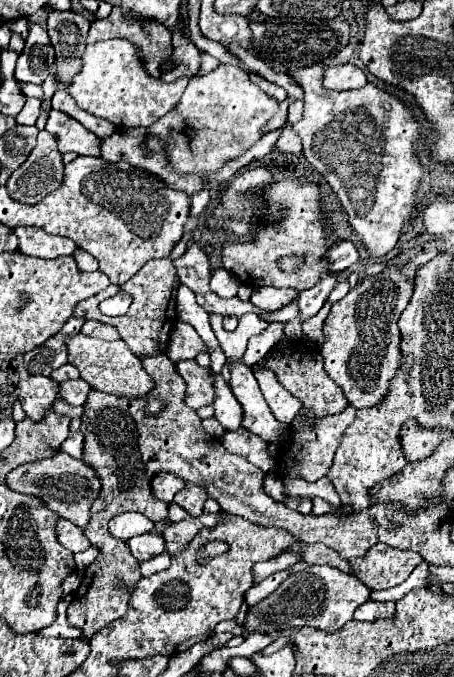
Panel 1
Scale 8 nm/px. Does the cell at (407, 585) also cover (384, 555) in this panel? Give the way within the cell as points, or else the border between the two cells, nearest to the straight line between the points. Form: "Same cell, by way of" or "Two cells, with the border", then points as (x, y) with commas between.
Two cells, with the border (357, 575), (362, 584), (365, 584), (371, 591), (386, 591), (402, 585), (412, 574), (413, 570), (421, 564), (421, 561)

